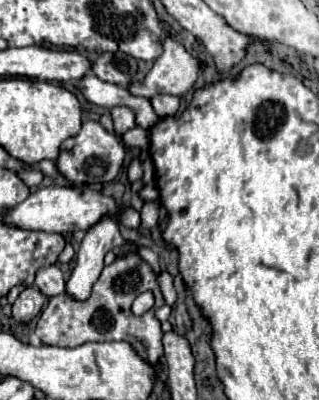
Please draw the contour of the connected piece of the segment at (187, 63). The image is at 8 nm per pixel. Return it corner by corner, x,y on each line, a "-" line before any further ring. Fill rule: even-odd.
174,37
170,39
164,39
164,53
154,61
154,67
150,69
150,73
146,75
144,83
138,85
136,81
128,87
134,95
142,95
142,97
148,97
152,99
154,95
158,93
168,93
168,95
184,95
186,91
190,91
198,79
198,73
200,69
204,67
206,63
194,55
190,55
182,43
178,43

